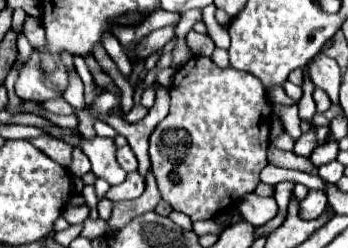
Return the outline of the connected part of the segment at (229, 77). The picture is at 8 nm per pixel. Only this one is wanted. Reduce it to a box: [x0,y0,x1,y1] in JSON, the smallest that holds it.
[148,55,272,221]

